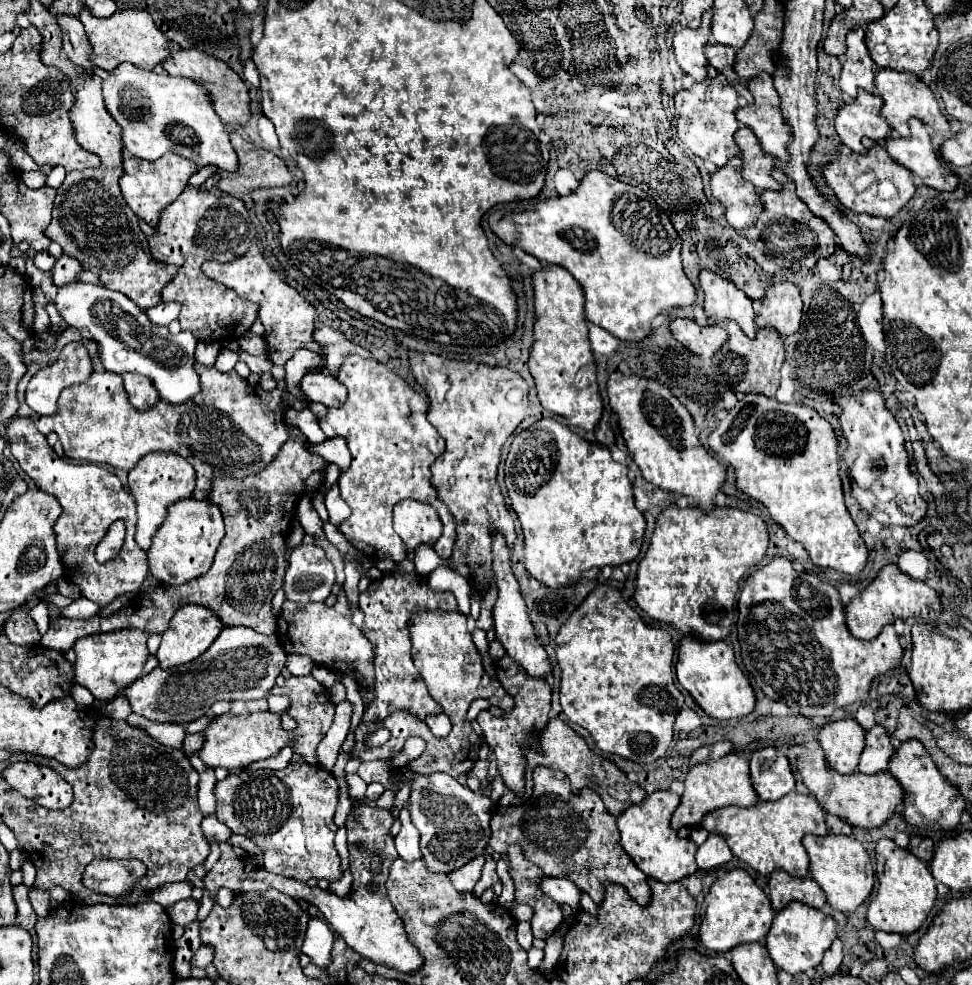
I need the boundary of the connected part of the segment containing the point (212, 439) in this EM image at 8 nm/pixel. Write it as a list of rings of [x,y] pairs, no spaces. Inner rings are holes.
[[[68,327],[60,333],[58,345],[52,353],[42,353],[36,349],[28,351],[24,353],[24,363],[28,365],[28,373],[18,383],[18,417],[32,419],[42,435],[54,431],[60,437],[64,455],[68,459],[106,463],[110,467],[130,471],[138,459],[148,453],[176,453],[194,465],[200,487],[204,487],[204,499],[212,491],[212,479],[256,475],[276,457],[278,449],[288,439],[284,413],[290,405],[286,401],[286,391],[264,391],[260,385],[250,385],[236,371],[220,373],[214,367],[194,363],[194,369],[200,375],[200,391],[192,399],[180,405],[160,401],[150,411],[134,411],[122,387],[122,377],[108,373],[102,367],[102,361],[98,359],[98,345],[94,341],[82,339],[74,327]],[[72,341],[82,341],[88,347],[94,373],[88,381],[62,391],[56,415],[38,415],[24,403],[26,385],[38,369],[54,363],[58,351],[62,351],[62,347]]]

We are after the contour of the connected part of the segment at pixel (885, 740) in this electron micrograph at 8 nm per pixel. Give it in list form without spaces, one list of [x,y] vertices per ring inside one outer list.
[[[876,725],[872,731],[866,733],[866,749],[860,755],[858,771],[866,773],[866,775],[888,771],[888,763],[890,763],[892,755],[894,755],[894,747],[890,743],[886,729]]]

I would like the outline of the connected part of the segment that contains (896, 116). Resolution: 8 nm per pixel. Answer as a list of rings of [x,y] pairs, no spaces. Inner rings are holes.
[[[880,69],[876,73],[876,93],[884,99],[882,115],[886,117],[888,125],[900,137],[910,137],[910,127],[908,127],[910,119],[920,119],[924,125],[930,125],[938,133],[948,133],[950,131],[950,123],[942,115],[940,105],[938,105],[936,97],[934,97],[934,93],[916,75],[912,75],[912,73],[900,73],[900,71],[890,71],[890,69]]]

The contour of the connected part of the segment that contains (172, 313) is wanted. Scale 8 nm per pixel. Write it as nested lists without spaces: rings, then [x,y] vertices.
[[[160,301],[158,305],[146,309],[146,315],[150,317],[152,323],[168,327],[180,315],[180,305],[172,303],[172,301]]]

